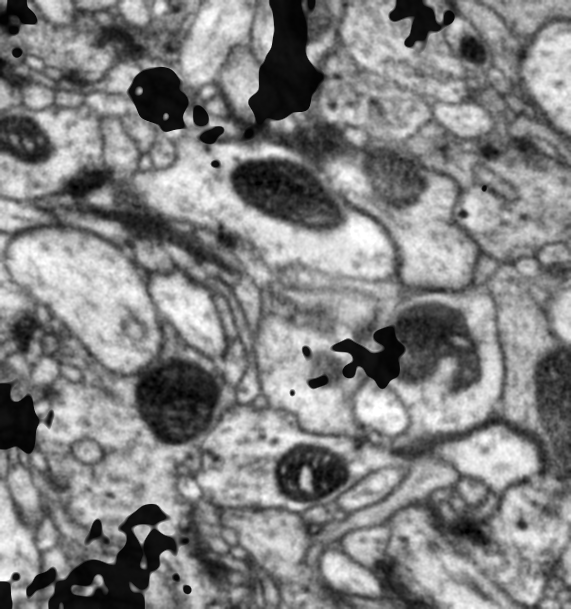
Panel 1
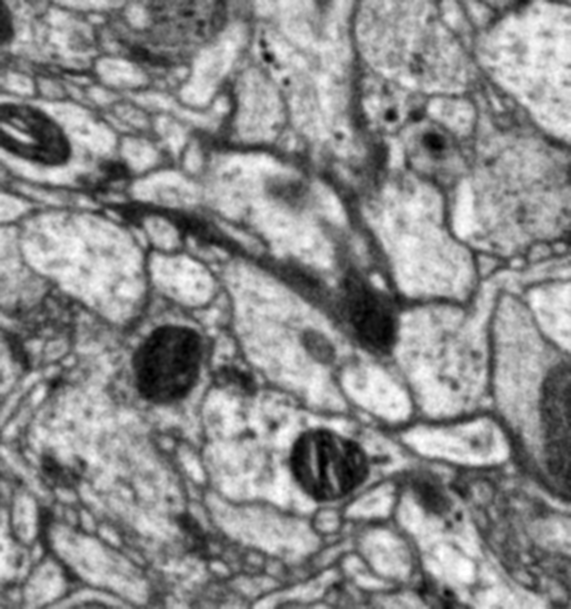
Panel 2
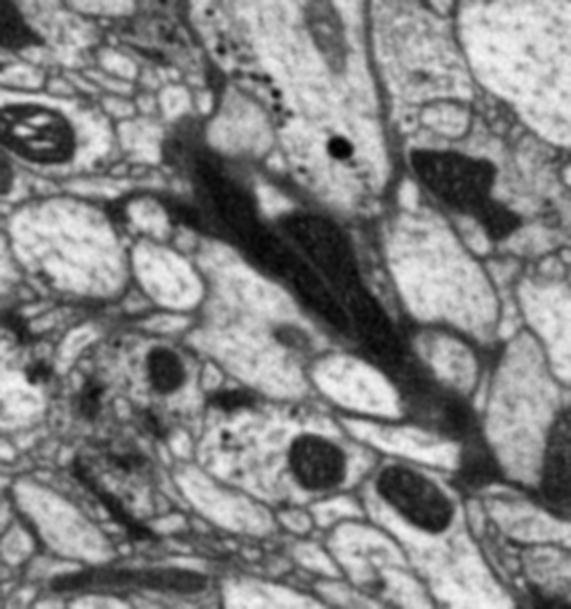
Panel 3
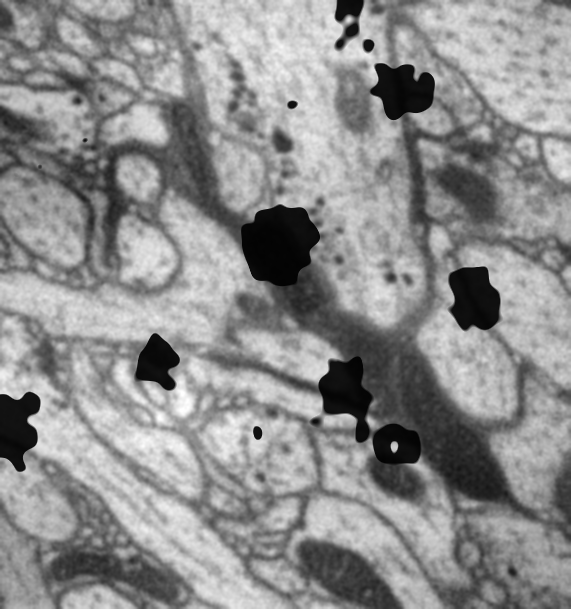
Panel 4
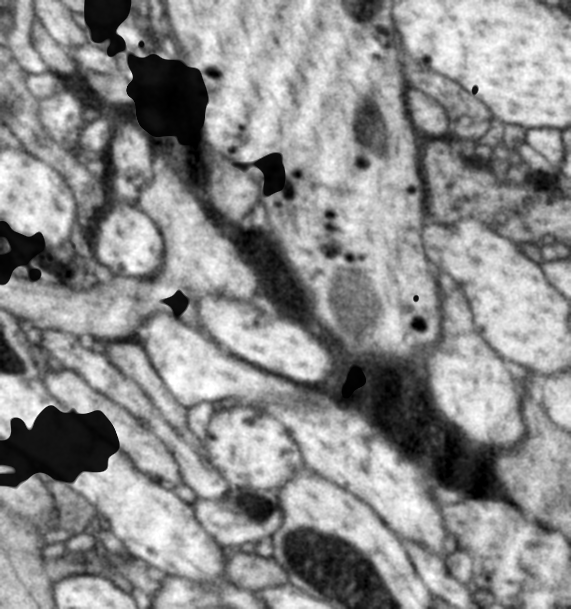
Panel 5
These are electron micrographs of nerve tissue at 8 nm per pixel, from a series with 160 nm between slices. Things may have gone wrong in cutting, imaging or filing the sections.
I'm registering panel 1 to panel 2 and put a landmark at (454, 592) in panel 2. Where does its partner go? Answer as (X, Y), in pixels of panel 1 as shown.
(432, 596)

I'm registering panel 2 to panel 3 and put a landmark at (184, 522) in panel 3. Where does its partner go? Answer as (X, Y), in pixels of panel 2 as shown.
(193, 536)

